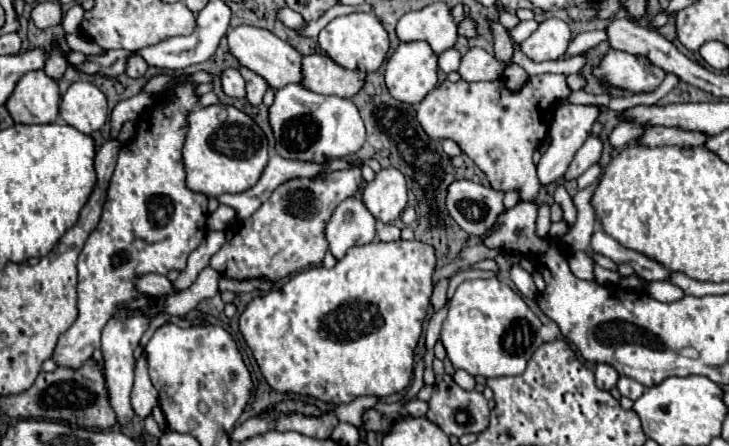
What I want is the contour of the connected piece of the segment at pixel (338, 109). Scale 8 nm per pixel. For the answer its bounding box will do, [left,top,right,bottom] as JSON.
[268,84,366,164]

